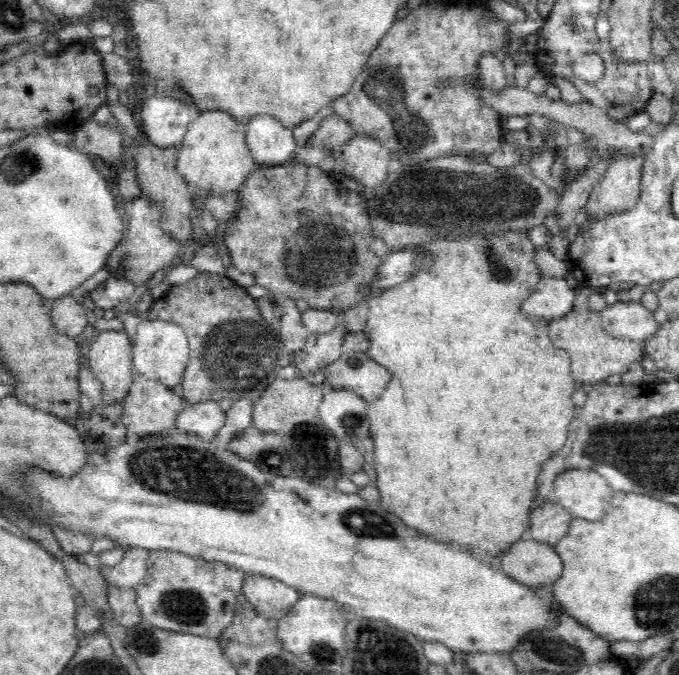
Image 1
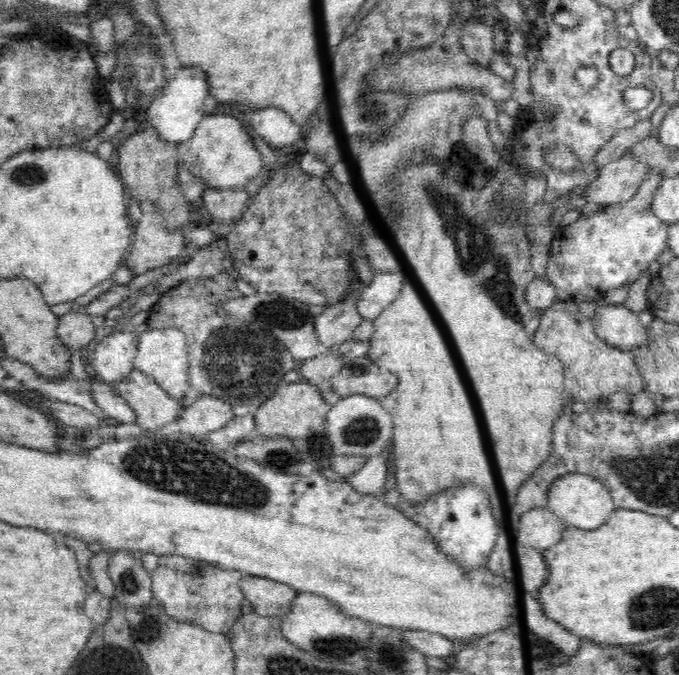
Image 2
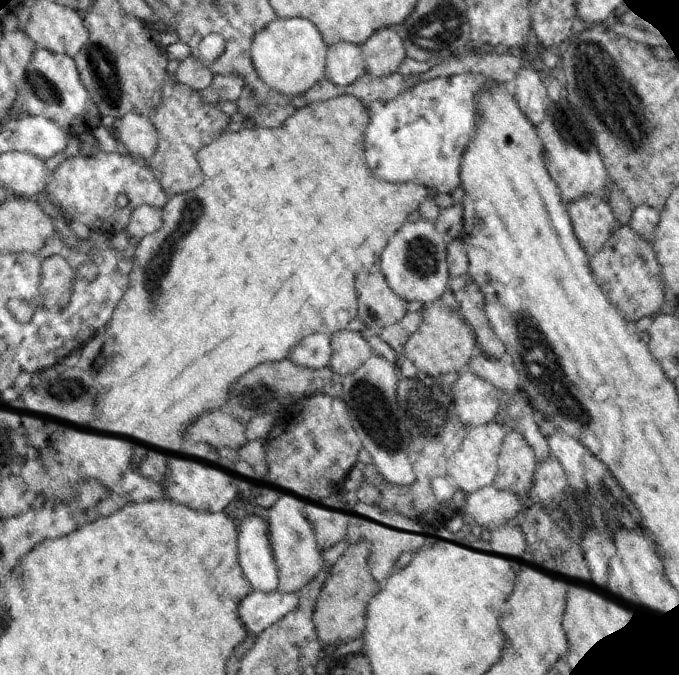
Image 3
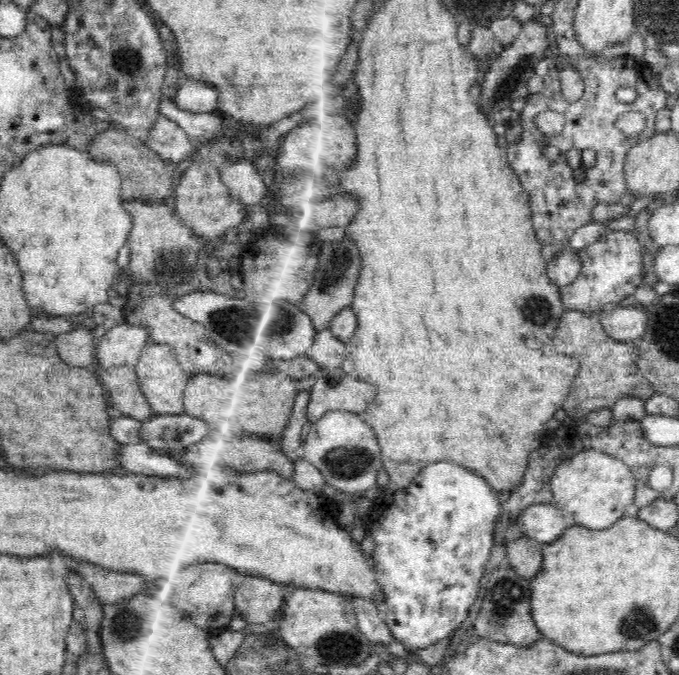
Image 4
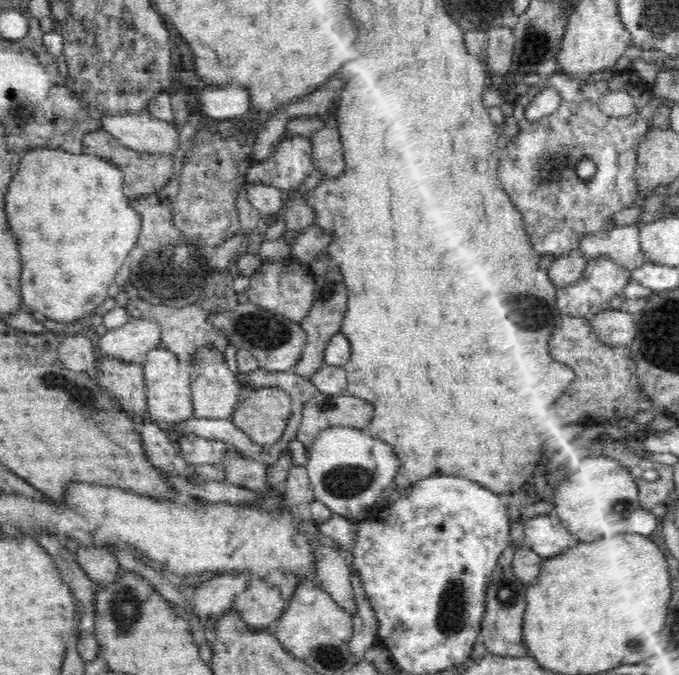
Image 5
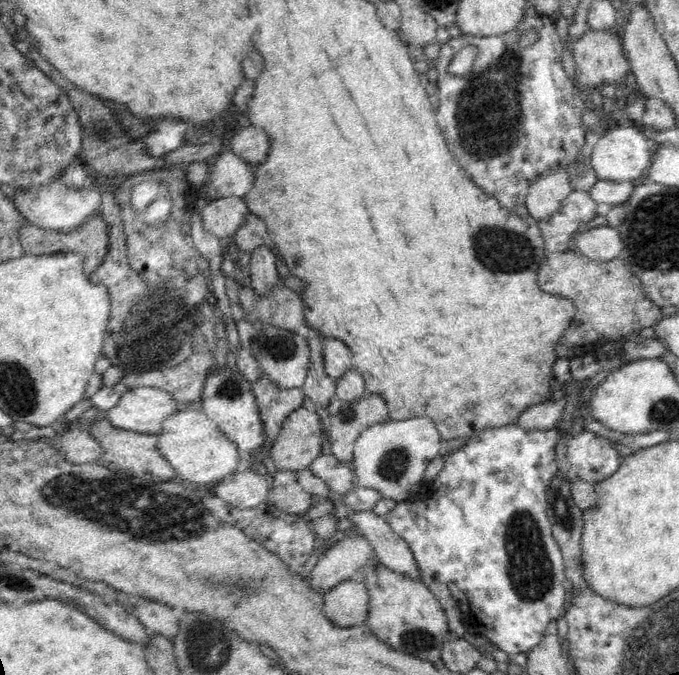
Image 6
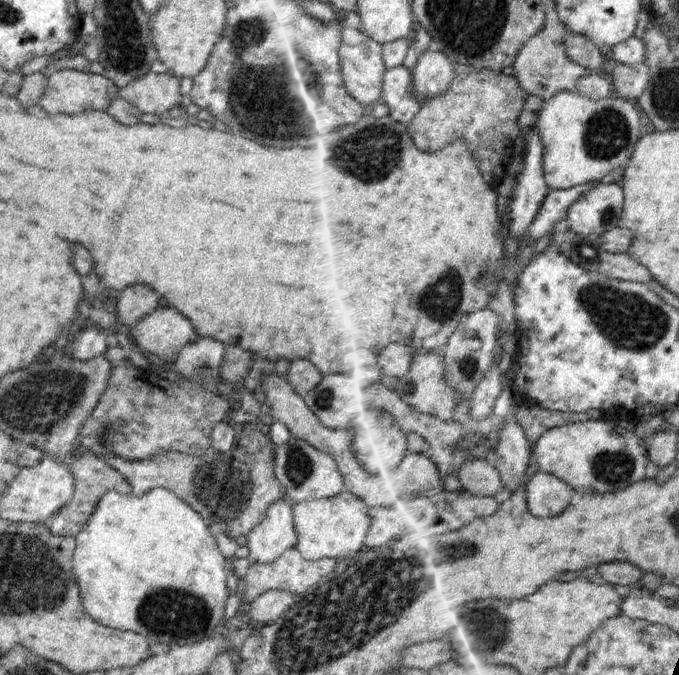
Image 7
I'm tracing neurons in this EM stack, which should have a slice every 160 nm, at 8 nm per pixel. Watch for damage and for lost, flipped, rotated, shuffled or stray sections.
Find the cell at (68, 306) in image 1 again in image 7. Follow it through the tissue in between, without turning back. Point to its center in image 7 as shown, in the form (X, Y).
(269, 606)

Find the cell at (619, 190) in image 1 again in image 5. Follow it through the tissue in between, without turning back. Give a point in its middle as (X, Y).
(662, 154)

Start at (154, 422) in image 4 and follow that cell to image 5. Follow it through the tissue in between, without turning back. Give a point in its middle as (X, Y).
(223, 430)

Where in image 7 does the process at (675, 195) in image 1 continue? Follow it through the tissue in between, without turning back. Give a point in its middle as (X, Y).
(385, 12)

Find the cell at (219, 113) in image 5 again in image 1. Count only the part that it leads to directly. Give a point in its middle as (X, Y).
(166, 121)

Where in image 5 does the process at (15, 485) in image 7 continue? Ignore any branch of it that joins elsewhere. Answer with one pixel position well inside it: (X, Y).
(146, 135)

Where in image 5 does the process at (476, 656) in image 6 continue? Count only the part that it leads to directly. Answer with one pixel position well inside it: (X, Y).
(366, 626)

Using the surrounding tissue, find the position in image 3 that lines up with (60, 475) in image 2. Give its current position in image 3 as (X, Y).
(637, 464)

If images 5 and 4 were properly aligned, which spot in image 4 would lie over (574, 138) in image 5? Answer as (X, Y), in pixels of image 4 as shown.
(579, 138)

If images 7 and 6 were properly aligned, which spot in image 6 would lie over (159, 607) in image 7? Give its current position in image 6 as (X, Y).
(8, 371)

